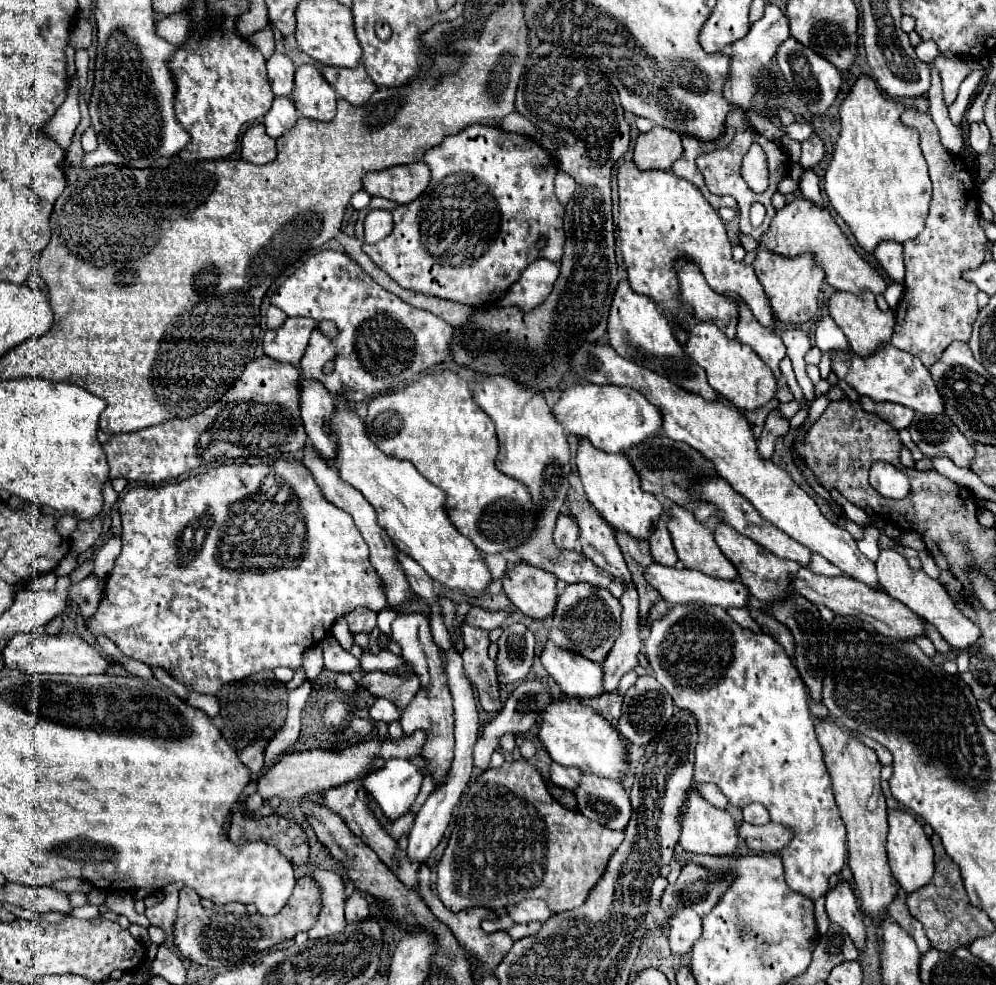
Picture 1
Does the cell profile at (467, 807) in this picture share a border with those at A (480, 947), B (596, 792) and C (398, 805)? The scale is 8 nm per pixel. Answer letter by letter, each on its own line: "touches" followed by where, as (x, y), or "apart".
A: touches (456, 911)
B: touches (599, 822)
C: apart

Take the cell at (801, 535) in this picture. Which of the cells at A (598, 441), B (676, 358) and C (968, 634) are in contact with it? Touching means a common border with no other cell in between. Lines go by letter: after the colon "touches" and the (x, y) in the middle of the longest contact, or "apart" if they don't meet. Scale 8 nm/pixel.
A: touches (635, 390)
B: touches (693, 392)
C: touches (876, 574)

